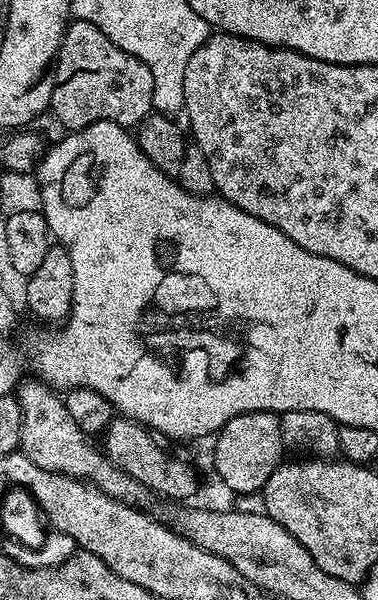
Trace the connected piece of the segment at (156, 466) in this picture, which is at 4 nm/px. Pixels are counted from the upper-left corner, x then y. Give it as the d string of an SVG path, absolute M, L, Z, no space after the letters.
M124 416L114 417L109 427L103 431L103 451L127 476L131 476L146 491L162 494L165 498L181 498L177 500L193 500L197 494L197 474L181 458L172 458L159 443L158 439L140 422Z

